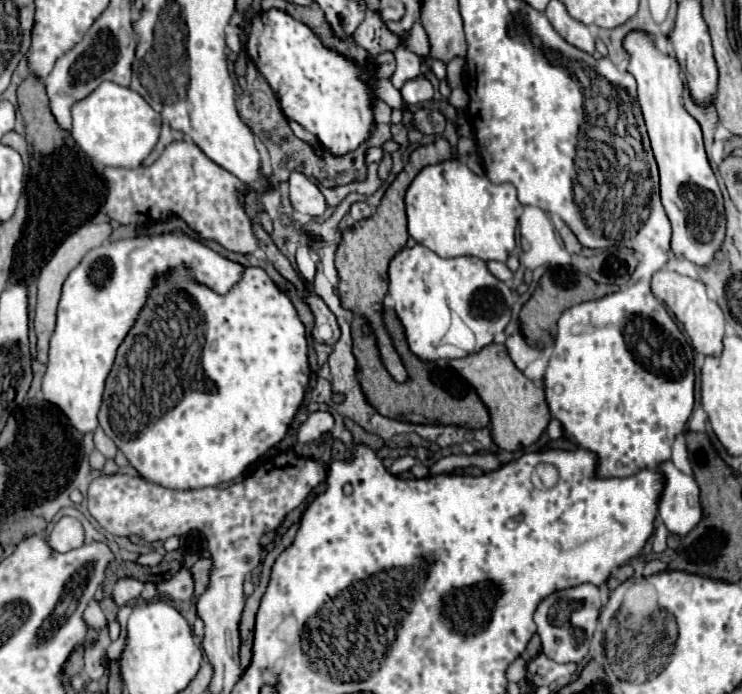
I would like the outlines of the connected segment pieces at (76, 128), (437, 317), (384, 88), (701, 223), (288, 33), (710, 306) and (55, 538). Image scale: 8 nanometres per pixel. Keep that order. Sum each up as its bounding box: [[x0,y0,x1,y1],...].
[[71,82,161,168],[389,244,513,362],[375,80,405,108],[623,30,725,266],[247,8,375,154],[651,270,725,356],[49,516,85,552]]

